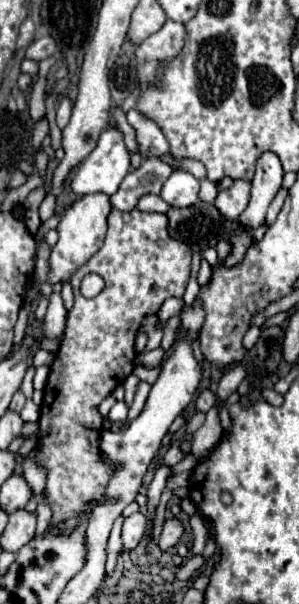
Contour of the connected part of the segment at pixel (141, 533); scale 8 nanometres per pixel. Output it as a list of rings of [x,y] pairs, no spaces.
[[[136,512],[136,514],[132,514],[130,518],[126,518],[126,520],[124,520],[124,526],[122,526],[124,548],[126,548],[126,550],[136,548],[138,542],[146,536],[148,526],[150,526],[150,520],[148,520],[148,516],[142,514],[142,512]]]

